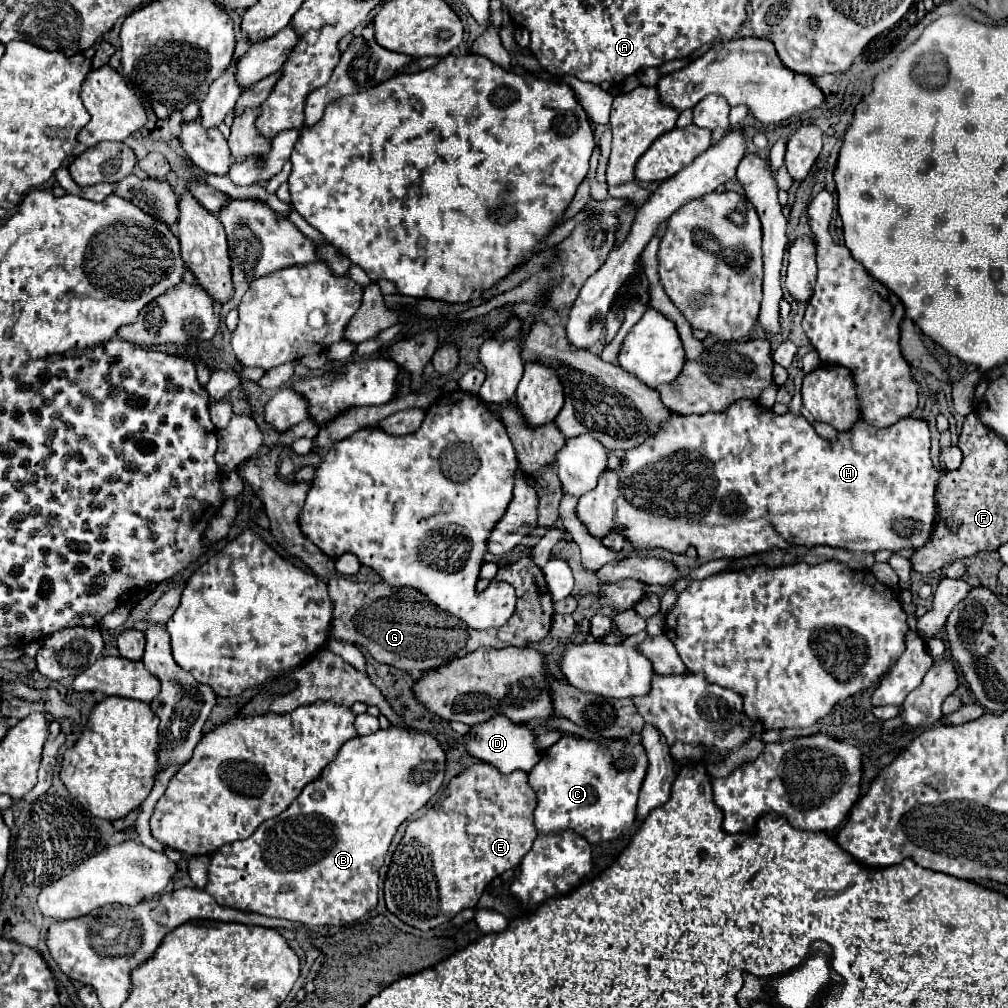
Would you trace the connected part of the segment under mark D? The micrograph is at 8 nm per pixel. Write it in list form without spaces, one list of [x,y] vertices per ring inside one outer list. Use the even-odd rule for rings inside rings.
[[[496,714],[486,724],[474,724],[464,738],[464,746],[472,758],[494,766],[502,774],[510,774],[514,770],[530,772],[540,762],[542,756],[540,756],[540,750],[536,748],[534,740],[536,740],[536,734],[528,724],[516,724],[516,722],[510,722],[502,714]]]

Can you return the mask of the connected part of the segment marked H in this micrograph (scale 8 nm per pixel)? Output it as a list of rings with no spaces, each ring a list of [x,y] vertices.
[[[742,400],[730,406],[726,414],[690,414],[680,416],[672,414],[662,422],[662,430],[654,434],[654,438],[648,438],[642,442],[642,446],[636,446],[634,450],[626,452],[624,460],[618,468],[606,470],[602,478],[598,478],[598,486],[586,494],[576,504],[576,516],[584,524],[586,532],[598,540],[602,540],[612,528],[618,528],[628,542],[632,542],[638,550],[654,550],[662,548],[674,554],[684,554],[690,546],[698,552],[698,564],[706,564],[710,560],[718,558],[744,558],[752,554],[766,552],[770,548],[788,548],[788,546],[806,546],[812,548],[816,544],[820,546],[834,546],[844,548],[850,552],[878,552],[878,550],[904,550],[904,548],[920,548],[928,542],[936,518],[936,482],[940,478],[940,472],[932,466],[930,460],[930,430],[928,424],[916,418],[902,418],[890,428],[878,430],[866,422],[858,422],[858,426],[852,426],[846,432],[840,432],[834,440],[824,440],[818,436],[812,428],[812,424],[794,412],[786,414],[774,414],[772,408],[760,406],[760,402]]]

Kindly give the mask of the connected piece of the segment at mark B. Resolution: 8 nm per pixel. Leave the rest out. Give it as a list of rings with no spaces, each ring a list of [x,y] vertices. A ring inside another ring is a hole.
[[[392,726],[388,730],[378,730],[376,734],[370,734],[370,736],[356,736],[352,740],[348,740],[340,748],[336,760],[324,768],[322,776],[316,782],[304,786],[302,794],[298,796],[298,806],[296,806],[296,802],[290,804],[282,814],[262,822],[262,826],[258,826],[258,830],[250,838],[246,838],[242,842],[234,842],[230,846],[222,846],[222,850],[214,852],[214,856],[210,860],[210,866],[208,866],[208,882],[206,882],[204,890],[220,906],[244,910],[244,912],[256,912],[256,914],[262,914],[262,916],[286,918],[286,920],[300,922],[300,924],[306,924],[306,926],[344,926],[344,924],[356,922],[358,918],[362,918],[364,914],[368,914],[376,908],[376,902],[378,902],[378,870],[384,864],[384,856],[390,848],[390,842],[392,842],[398,826],[404,820],[408,820],[414,812],[418,812],[438,792],[438,788],[444,782],[444,768],[446,768],[446,754],[440,748],[438,740],[430,734],[422,734],[422,732],[416,732],[416,730],[402,730],[402,728]]]

